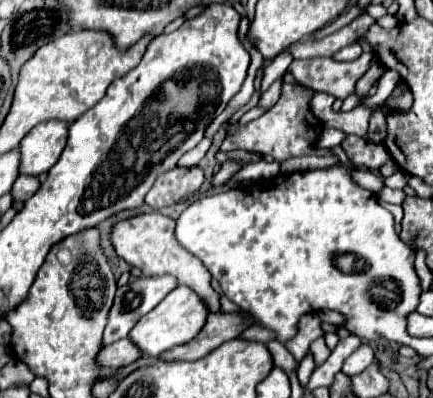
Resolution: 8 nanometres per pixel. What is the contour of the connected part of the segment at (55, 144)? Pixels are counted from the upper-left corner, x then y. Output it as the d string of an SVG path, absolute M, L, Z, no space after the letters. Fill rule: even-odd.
M45 121L33 127L21 141L21 175L41 175L47 173L59 159L65 141L67 141L67 123L63 121Z

